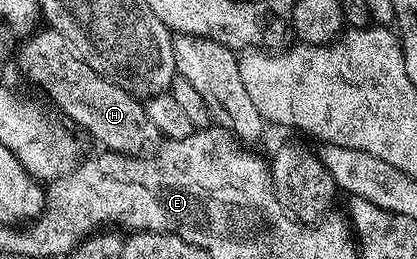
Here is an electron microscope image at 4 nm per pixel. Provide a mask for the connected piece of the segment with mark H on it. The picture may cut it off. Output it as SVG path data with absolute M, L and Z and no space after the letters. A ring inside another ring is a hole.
M42 27L19 44L16 62L21 71L38 85L51 101L76 124L84 127L107 150L124 155L142 155L162 139L160 131L146 117L144 103L112 79L104 78L74 49L58 30ZM42 29L42 30L41 30Z

